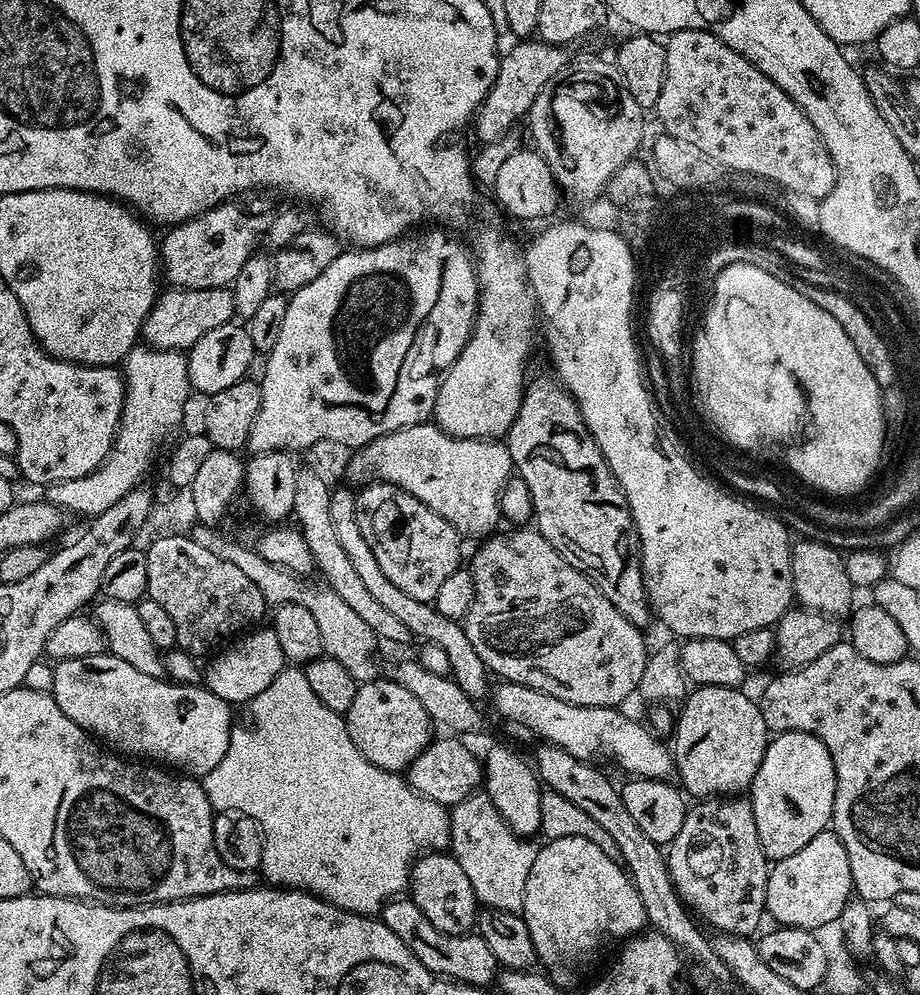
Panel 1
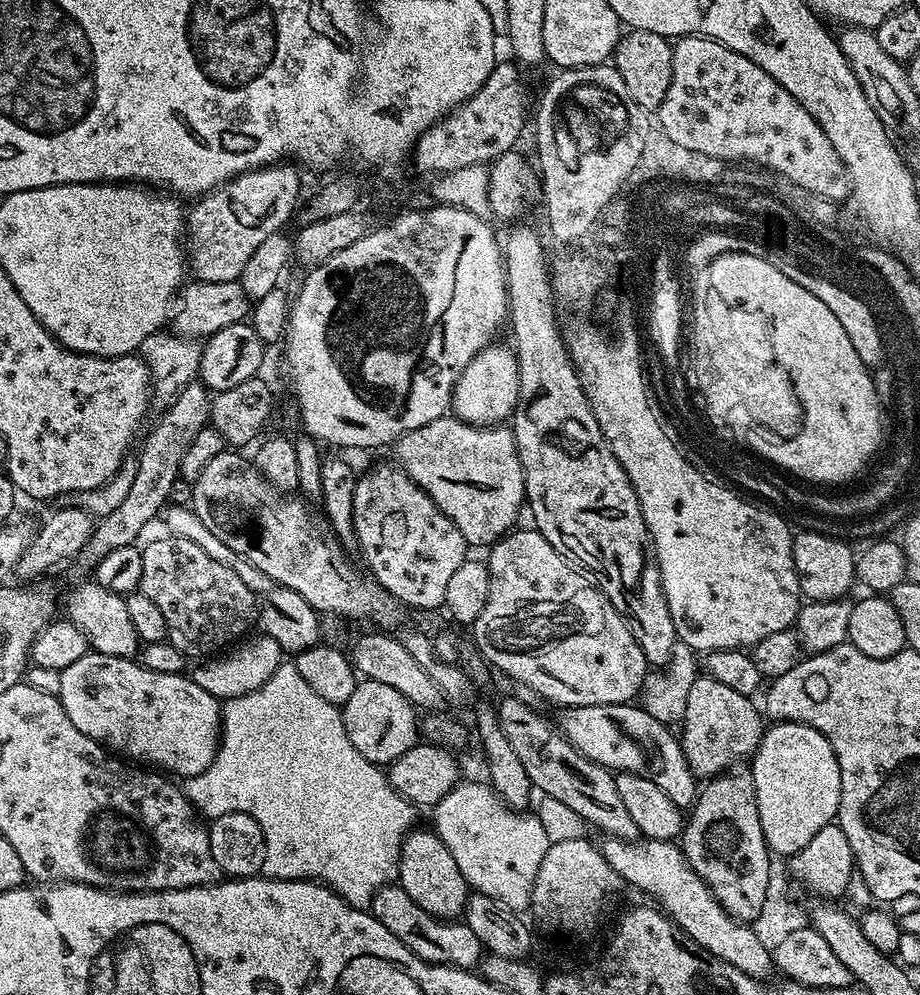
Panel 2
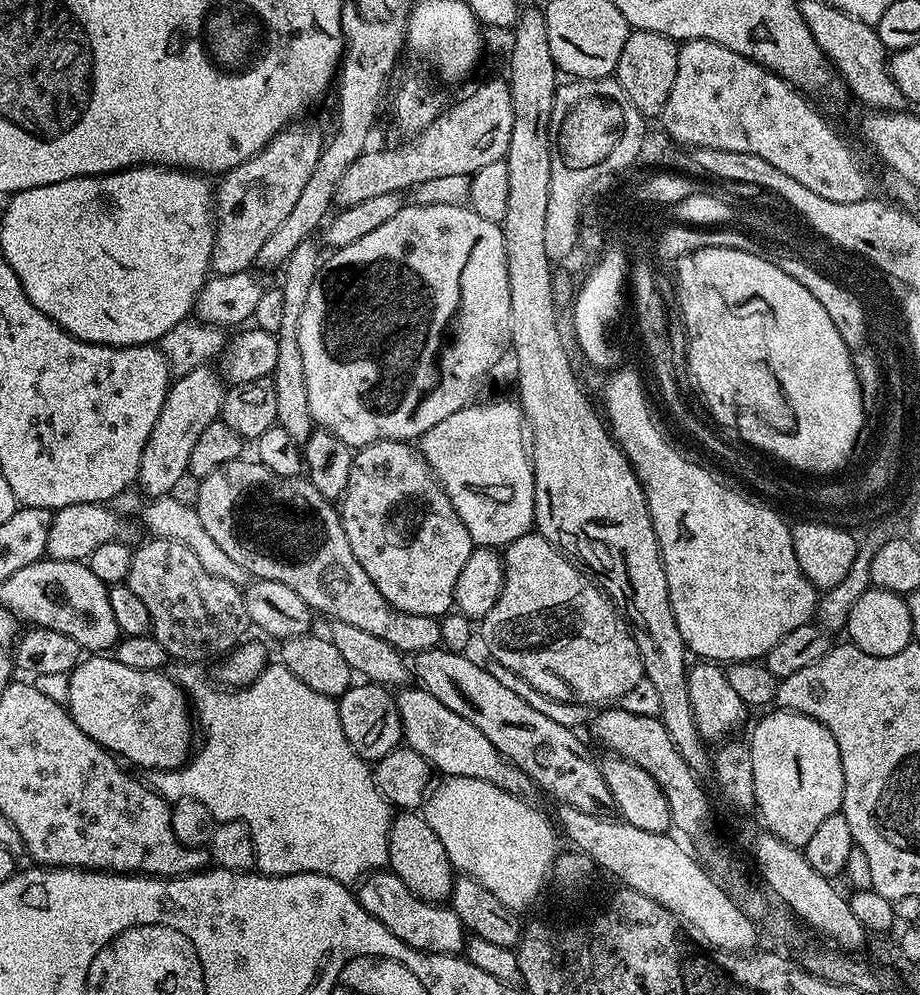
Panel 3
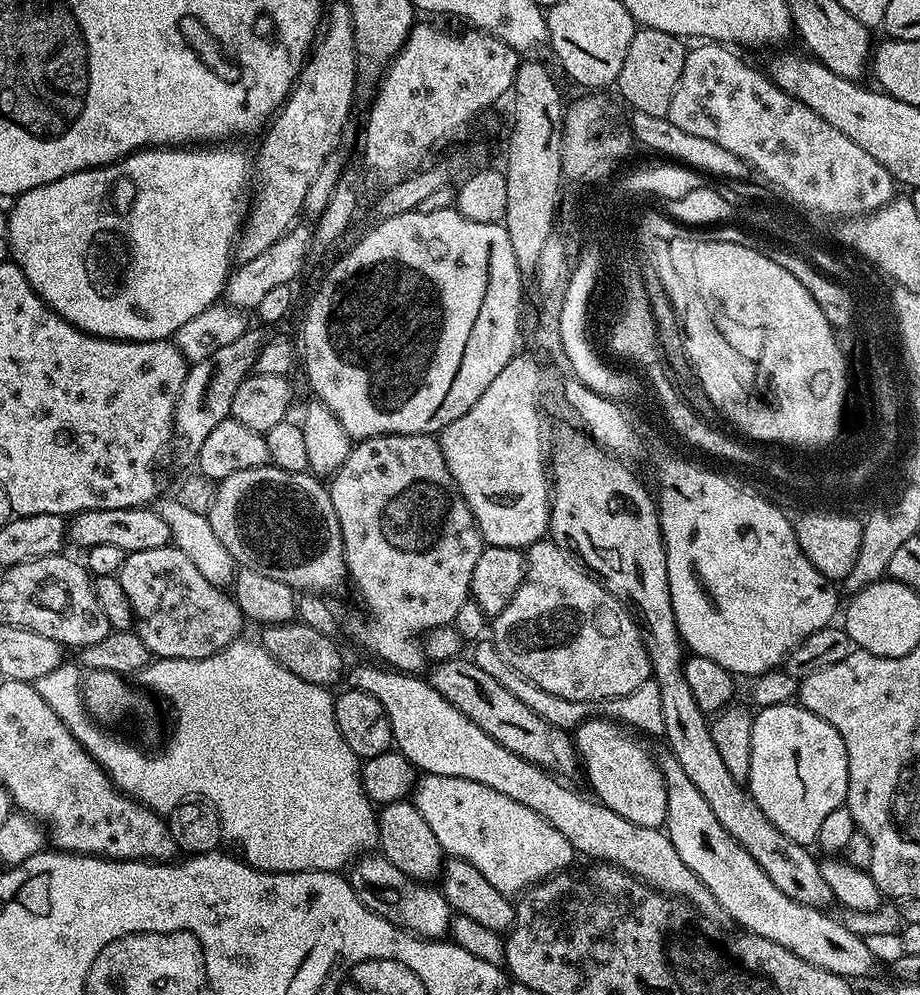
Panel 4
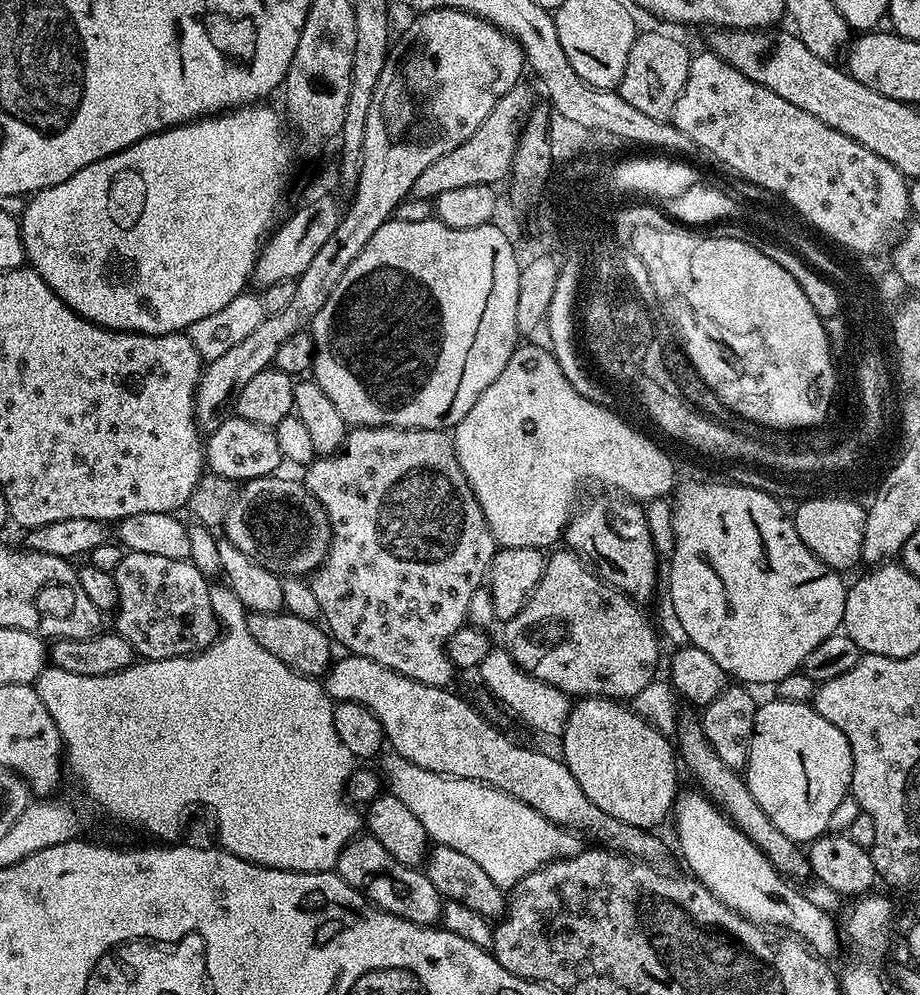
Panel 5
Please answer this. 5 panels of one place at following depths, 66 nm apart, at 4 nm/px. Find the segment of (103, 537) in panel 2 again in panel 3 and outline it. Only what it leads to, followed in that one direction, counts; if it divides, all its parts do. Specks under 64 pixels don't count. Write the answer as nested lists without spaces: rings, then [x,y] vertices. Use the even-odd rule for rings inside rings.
[[[212,366],[195,368],[184,376],[176,376],[171,381],[168,397],[158,414],[158,422],[150,432],[150,438],[142,452],[138,488],[145,492],[145,497],[166,496],[172,491],[177,479],[189,473],[190,454],[202,435],[202,430],[210,422],[220,419],[220,407],[226,391],[221,373]]]

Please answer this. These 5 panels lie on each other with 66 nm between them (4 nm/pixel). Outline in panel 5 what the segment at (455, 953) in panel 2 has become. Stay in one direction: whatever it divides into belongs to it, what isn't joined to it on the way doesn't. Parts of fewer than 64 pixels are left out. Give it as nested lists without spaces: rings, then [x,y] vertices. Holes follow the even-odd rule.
[[[360,834],[353,838],[337,858],[334,871],[351,888],[363,894],[369,905],[379,908],[381,912],[429,926],[440,920],[442,898],[434,882],[430,882],[430,878],[419,867],[398,862],[398,858],[394,858],[394,854],[390,854],[390,850],[386,850],[382,842],[373,836]]]

